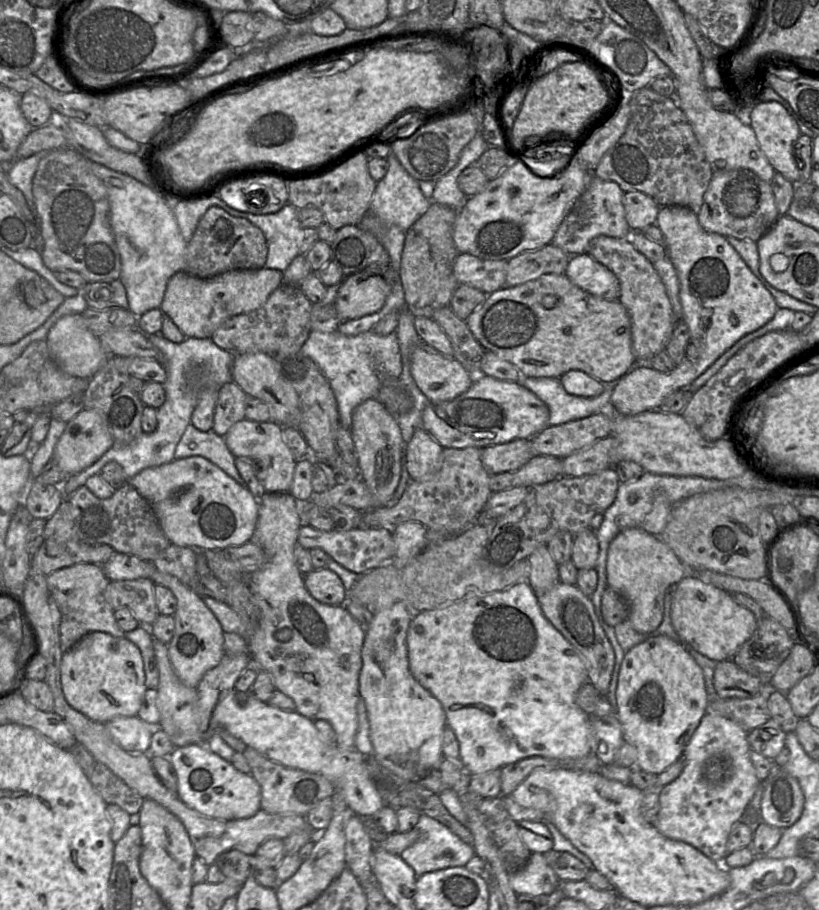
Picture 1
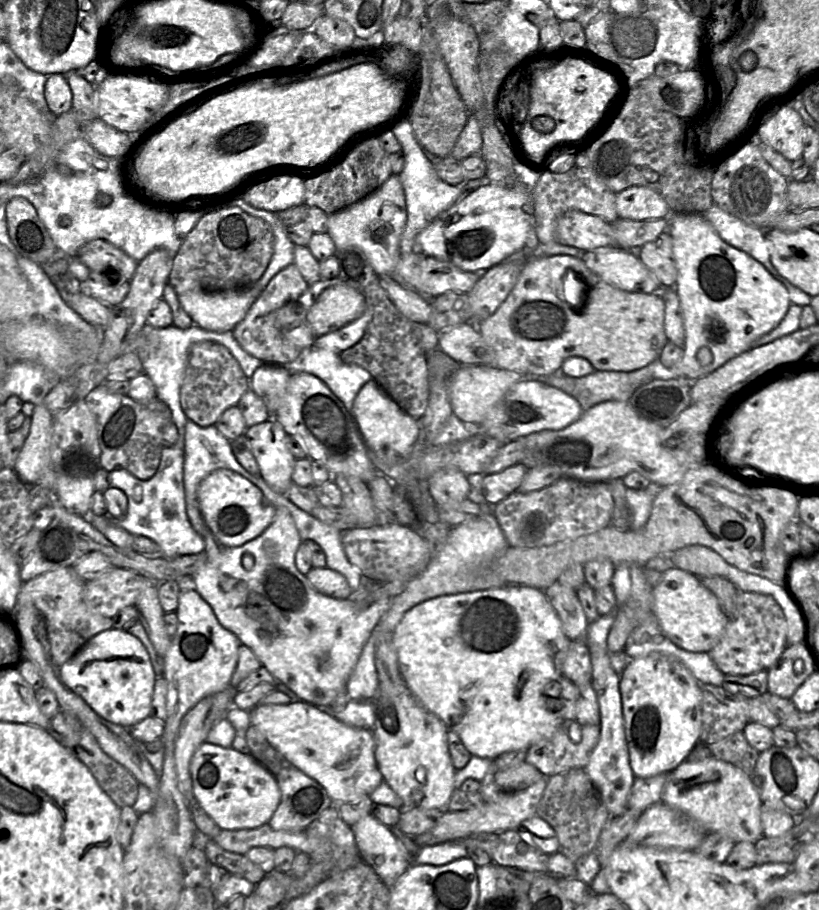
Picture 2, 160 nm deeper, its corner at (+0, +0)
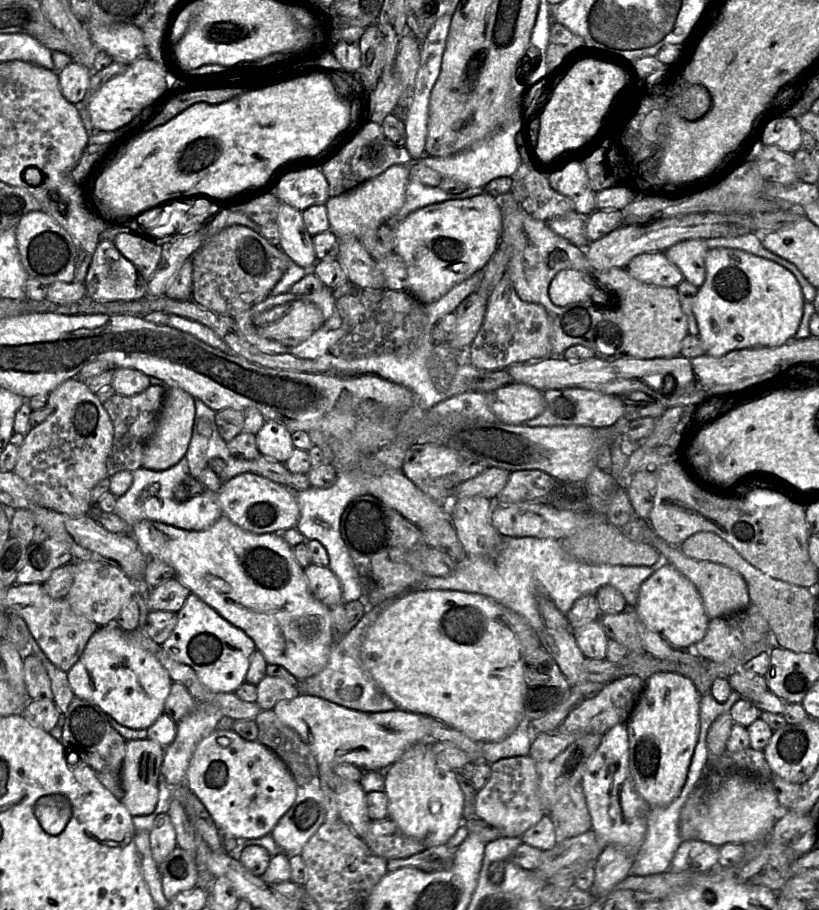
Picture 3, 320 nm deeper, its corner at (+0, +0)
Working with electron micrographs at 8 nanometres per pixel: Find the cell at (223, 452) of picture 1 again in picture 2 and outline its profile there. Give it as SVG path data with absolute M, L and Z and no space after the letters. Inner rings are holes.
M188 419L187 423L185 425L185 445L184 445L184 489L185 489L185 500L186 500L186 512L189 518L189 521L194 528L194 530L202 537L202 539L205 542L205 551L208 555L208 557L215 557L218 552L220 551L220 547L223 547L220 545L218 540L215 538L215 536L212 534L211 530L207 526L203 515L201 513L199 501L198 501L198 488L200 483L203 481L204 478L206 478L210 473L217 469L226 468L233 470L237 473L239 473L241 476L246 478L250 481L250 476L260 476L260 475L253 475L249 473L236 459L232 446L231 441L224 437L216 425L210 425L207 427L201 427L198 424L196 424L194 421Z

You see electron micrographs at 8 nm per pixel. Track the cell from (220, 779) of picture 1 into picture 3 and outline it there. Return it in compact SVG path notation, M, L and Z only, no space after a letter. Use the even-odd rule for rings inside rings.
M216 729L198 743L189 764L186 783L203 803L215 824L225 828L236 839L257 839L271 834L297 796L295 780L286 764L260 742L246 741L234 730Z

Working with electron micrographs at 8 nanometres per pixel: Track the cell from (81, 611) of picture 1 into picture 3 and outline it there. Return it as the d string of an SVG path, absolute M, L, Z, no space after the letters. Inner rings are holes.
M15 583L8 587L4 609L6 613L14 613L25 621L43 653L64 672L68 672L76 664L91 636L100 628L95 622L75 612L65 598L51 598L42 584Z

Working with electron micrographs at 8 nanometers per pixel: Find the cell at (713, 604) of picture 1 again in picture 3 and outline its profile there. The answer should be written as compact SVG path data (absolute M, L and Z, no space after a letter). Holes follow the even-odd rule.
M661 562L641 585L633 608L643 624L675 647L688 648L706 635L710 622L700 593L694 584L675 567Z

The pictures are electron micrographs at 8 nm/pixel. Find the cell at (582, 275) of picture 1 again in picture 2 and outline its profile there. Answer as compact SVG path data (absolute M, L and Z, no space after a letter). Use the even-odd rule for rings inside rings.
M603 246L584 251L581 259L602 280L621 290L651 294L656 293L663 287L657 277L640 260L637 251L630 251L620 247Z

